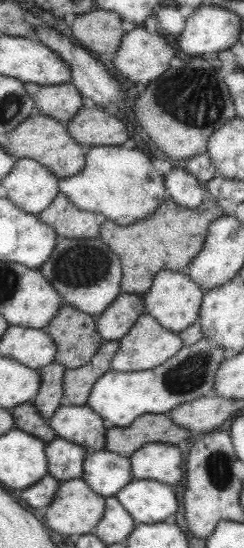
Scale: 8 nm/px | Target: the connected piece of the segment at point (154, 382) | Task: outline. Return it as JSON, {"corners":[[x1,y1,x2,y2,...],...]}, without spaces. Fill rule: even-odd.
{"corners":[[201,338,193,344,183,345,171,358,151,369,135,372,109,370,93,383,86,405,104,420,107,427,126,427,139,415,167,414,178,404,201,397,215,397,214,376,223,361,221,354,223,348]]}

